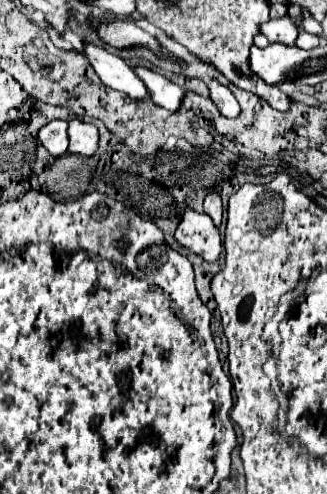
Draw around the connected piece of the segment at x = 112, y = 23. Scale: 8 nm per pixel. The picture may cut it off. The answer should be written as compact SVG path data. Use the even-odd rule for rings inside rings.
M123 17L109 19L109 23L101 25L99 35L105 43L121 49L121 47L131 47L131 45L147 45L159 55L159 43L153 35L137 27L133 21L127 21Z

